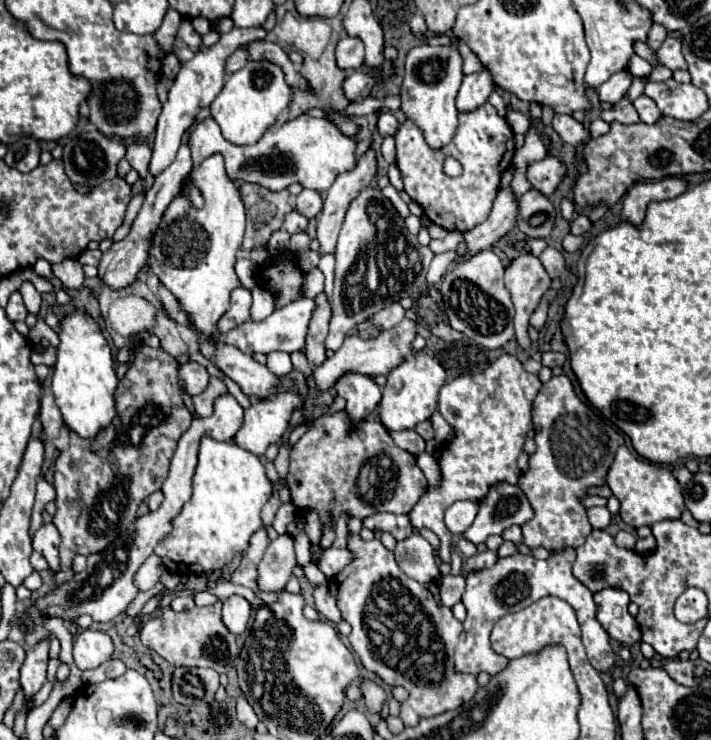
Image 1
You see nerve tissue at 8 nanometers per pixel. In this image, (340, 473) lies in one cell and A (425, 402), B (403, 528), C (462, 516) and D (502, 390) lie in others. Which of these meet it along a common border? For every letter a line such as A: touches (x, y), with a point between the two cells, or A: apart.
A: touches (384, 425)
B: touches (386, 511)
C: apart
D: touches (418, 500)

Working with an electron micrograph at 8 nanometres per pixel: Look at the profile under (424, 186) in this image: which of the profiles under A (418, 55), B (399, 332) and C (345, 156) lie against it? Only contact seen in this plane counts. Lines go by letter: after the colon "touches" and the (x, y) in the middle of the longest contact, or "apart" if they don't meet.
A: touches (425, 136)
B: apart
C: apart

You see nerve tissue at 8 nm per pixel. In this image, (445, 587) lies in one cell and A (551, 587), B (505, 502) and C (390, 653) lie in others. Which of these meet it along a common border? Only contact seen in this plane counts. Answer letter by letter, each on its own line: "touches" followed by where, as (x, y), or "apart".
A: touches (464, 589)
B: apart
C: touches (440, 600)

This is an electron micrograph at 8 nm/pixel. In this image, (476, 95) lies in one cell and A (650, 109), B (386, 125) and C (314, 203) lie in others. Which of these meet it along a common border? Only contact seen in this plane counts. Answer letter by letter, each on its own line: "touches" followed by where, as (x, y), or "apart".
A: apart
B: apart
C: apart

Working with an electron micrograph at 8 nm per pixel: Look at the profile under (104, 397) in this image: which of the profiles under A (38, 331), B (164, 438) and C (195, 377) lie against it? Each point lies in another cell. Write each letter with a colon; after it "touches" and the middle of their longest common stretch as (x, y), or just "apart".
A: touches (59, 339)
B: touches (108, 425)
C: apart

